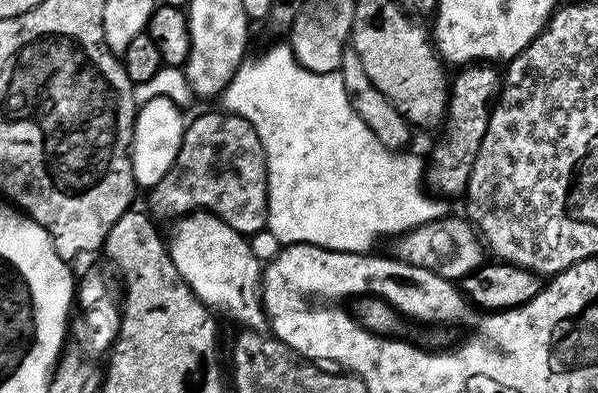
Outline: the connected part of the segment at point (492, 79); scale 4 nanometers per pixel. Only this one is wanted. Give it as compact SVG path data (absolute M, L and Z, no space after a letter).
M487 62L469 63L461 66L460 71L450 83L448 109L442 124L444 136L436 143L436 148L428 155L427 186L436 190L440 197L448 195L463 196L468 190L470 173L474 169L474 161L478 157L478 149L482 145L482 137L486 137L486 125L492 112L492 104L500 94L502 82L501 72Z

